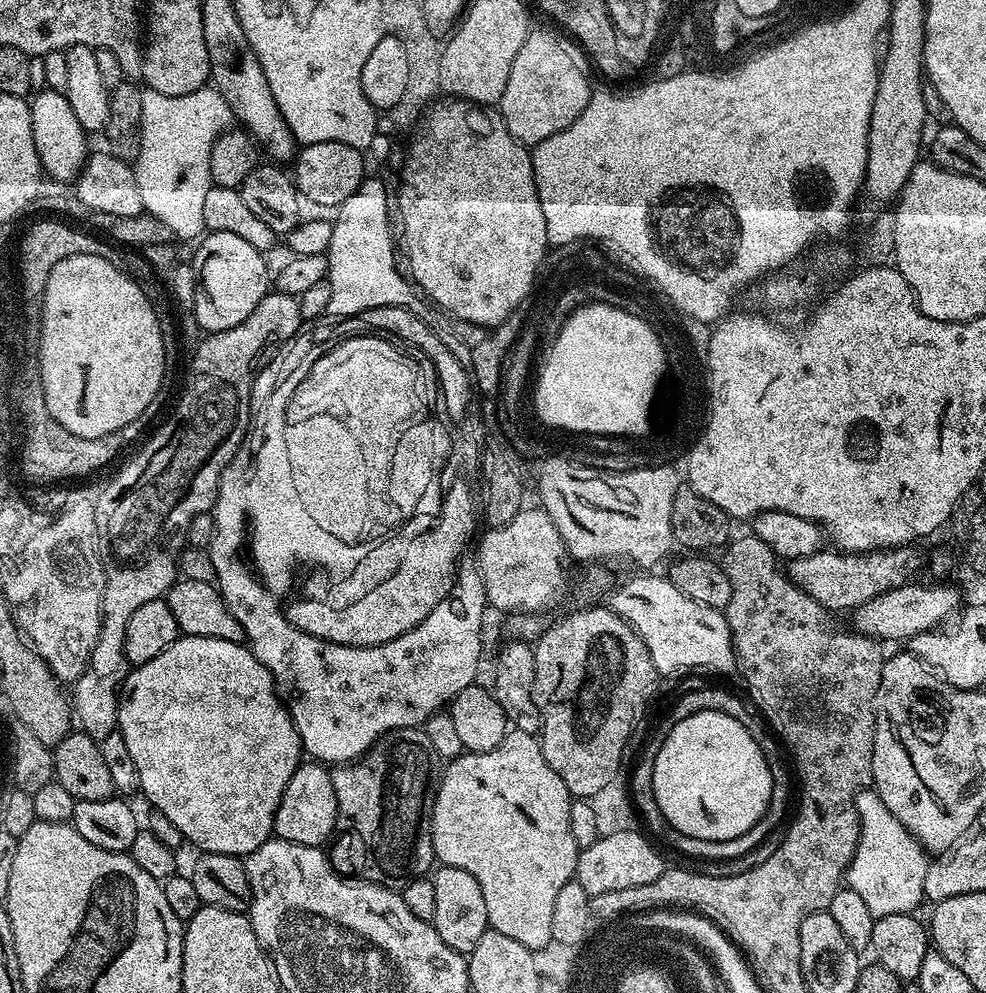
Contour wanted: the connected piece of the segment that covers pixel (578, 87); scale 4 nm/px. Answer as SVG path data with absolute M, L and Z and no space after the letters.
M536 27L529 31L522 50L514 58L514 66L510 66L510 79L498 105L500 119L512 137L525 146L535 146L566 130L586 110L594 91L588 81L590 64L579 44L556 32Z

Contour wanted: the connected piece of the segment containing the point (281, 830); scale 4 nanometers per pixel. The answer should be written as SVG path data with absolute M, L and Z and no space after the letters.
M301 762L294 770L294 778L286 782L282 802L278 802L275 835L298 846L319 848L327 845L327 840L331 838L332 832L334 836L337 828L338 817L331 771L319 762Z

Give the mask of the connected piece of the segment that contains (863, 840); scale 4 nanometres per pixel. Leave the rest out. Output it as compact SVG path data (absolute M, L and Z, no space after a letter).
M865 790L856 794L856 813L860 816L860 837L856 843L856 849L846 869L847 887L854 890L866 902L870 914L874 917L886 914L912 914L916 907L924 900L924 883L926 882L926 870L930 860L924 848L913 838L910 830L886 810L886 802L874 790Z

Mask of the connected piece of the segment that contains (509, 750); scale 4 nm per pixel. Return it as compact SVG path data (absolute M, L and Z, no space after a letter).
M510 730L494 746L485 752L465 751L447 761L444 777L434 788L432 807L432 845L436 860L446 868L461 868L466 874L474 874L478 886L482 886L482 898L486 898L488 927L522 942L522 946L541 950L551 941L550 921L554 915L554 901L558 890L566 886L576 875L578 849L574 834L570 834L570 806L572 792L554 774L550 762L542 754L542 746L536 736Z

